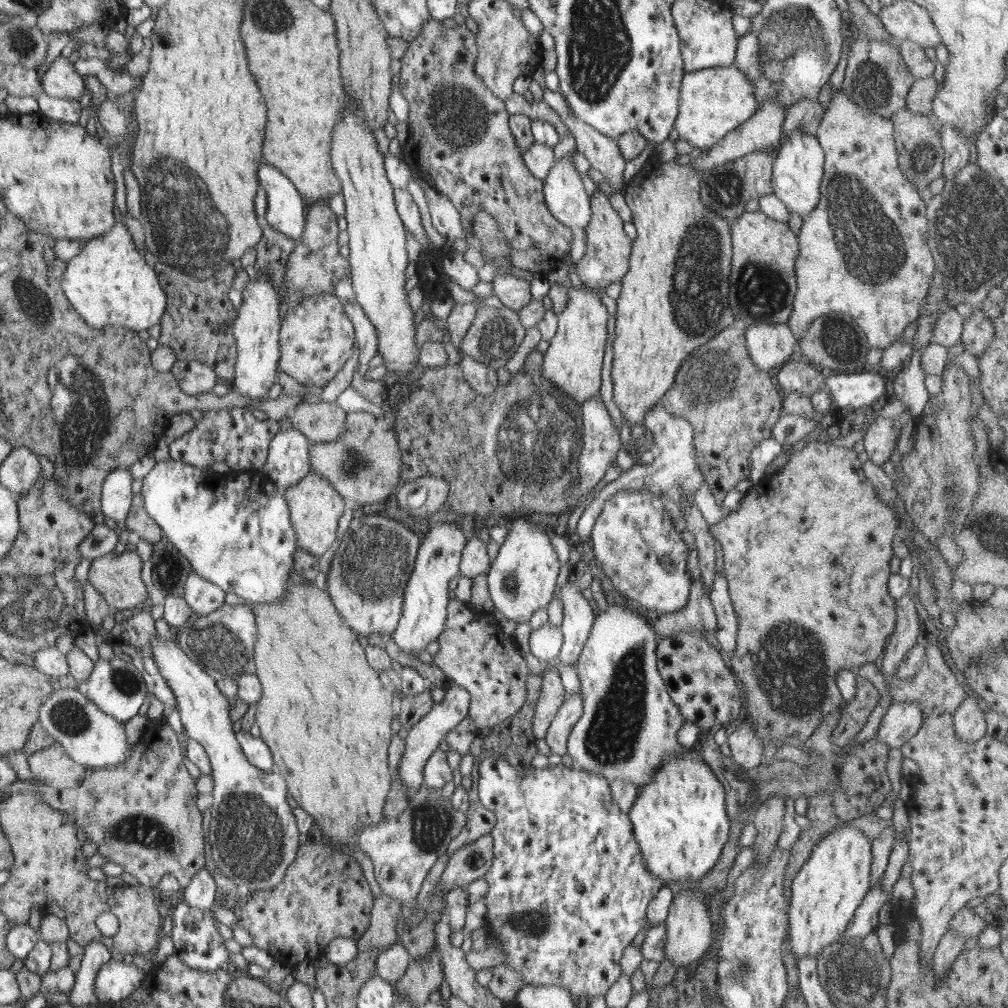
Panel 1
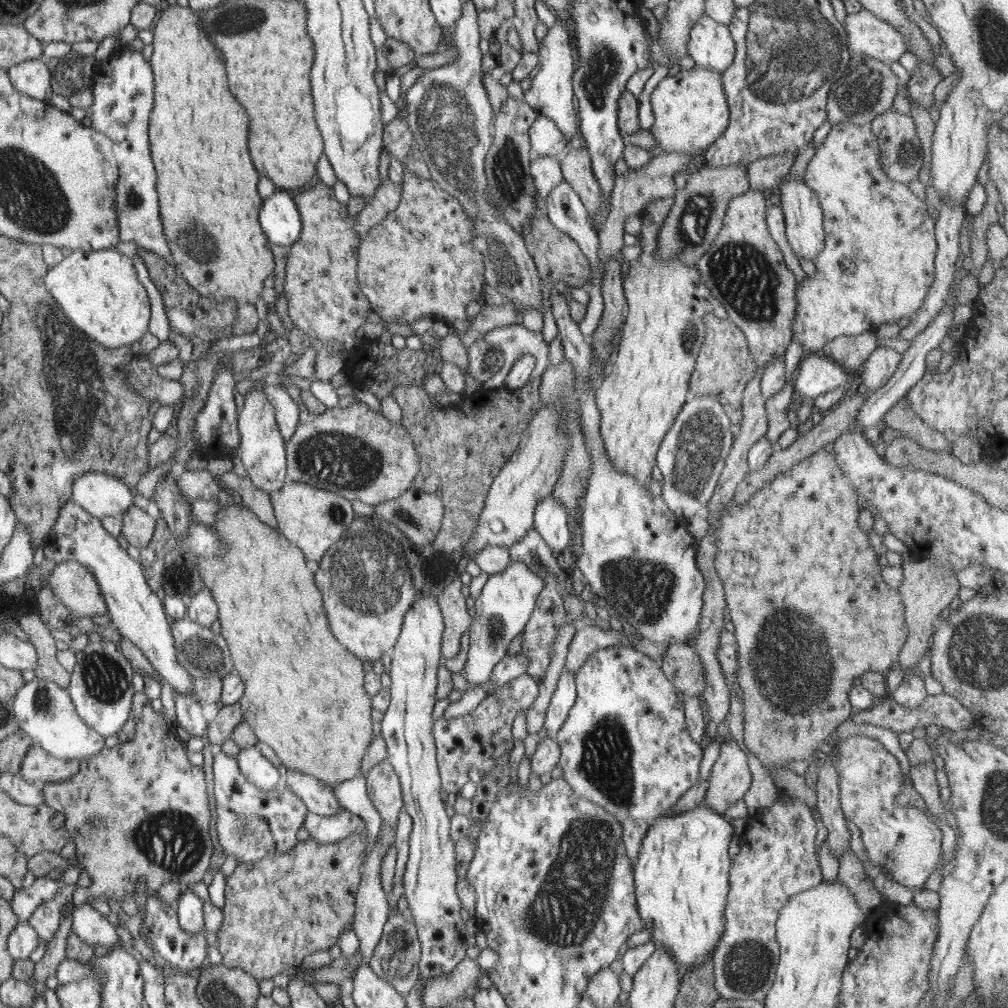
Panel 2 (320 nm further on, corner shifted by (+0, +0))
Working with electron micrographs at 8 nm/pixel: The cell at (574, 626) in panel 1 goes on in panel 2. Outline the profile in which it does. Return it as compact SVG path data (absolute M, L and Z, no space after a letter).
M564 666L546 711L543 727L547 730L547 737L557 738L558 731L564 724L576 697L577 690L574 672L570 672Z

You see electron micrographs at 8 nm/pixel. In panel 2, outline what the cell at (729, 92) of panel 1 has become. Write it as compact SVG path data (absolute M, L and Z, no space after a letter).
M696 65L693 68L673 70L651 92L650 105L654 124L650 132L657 142L657 151L662 153L695 152L708 148L726 130L729 121L728 101L723 91L721 73Z

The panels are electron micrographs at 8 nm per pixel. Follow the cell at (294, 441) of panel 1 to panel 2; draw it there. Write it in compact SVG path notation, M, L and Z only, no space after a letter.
M258 381L256 387L262 388L263 392L266 392L267 399L274 405L279 432L285 442L290 442L299 421L300 404L289 395L283 384L265 386L264 381Z

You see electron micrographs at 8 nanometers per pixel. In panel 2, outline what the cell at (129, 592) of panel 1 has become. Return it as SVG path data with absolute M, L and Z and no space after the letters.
M76 561L57 563L46 587L71 610L71 614L88 618L106 614L107 603L103 590L87 565Z

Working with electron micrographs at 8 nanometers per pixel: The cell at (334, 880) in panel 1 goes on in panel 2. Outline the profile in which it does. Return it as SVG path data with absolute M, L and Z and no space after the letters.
M367 831L354 833L336 843L318 843L312 838L298 842L290 852L241 862L227 877L223 922L218 937L223 967L240 968L258 982L274 978L276 974L292 976L306 955L328 950L338 944L344 930L352 930L355 900L361 881L361 867L368 854L372 835Z

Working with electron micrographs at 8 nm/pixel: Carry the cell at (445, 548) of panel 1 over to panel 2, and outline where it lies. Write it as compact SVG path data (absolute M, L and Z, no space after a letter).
M420 596L412 603L405 614L403 625L392 648L390 666L391 701L381 720L381 733L387 748L387 759L393 766L400 780L403 804L406 812L412 818L412 831L409 837L408 863L403 876L403 885L409 908L414 917L417 937L421 942L421 959L419 972L423 978L448 977L457 968L457 964L466 957L467 945L465 934L466 922L462 920L461 900L457 893L457 872L455 845L450 837L450 818L446 814L442 794L439 766L437 763L437 748L432 736L432 709L437 701L437 670L443 663L441 656L441 640L444 632L443 614L436 598Z

